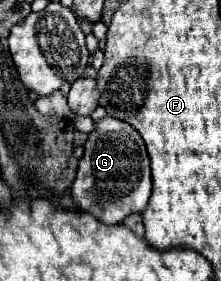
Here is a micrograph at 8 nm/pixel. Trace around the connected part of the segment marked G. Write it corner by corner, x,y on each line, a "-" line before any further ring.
102,117
84,145
84,157
72,183
72,199
78,209
92,213
108,225
122,223
130,213
142,213
152,193
150,157
140,133
116,117

